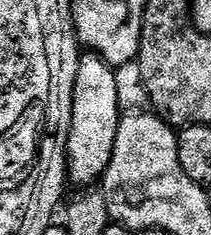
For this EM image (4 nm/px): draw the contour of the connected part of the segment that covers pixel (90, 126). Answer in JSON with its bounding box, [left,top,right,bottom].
[64,54,123,188]

